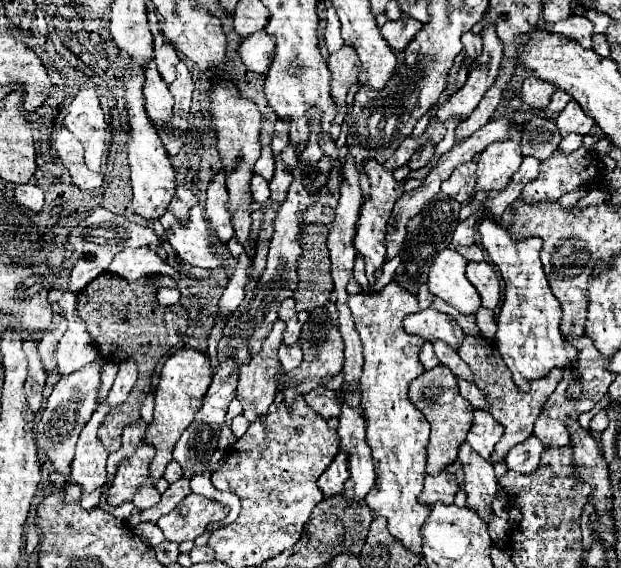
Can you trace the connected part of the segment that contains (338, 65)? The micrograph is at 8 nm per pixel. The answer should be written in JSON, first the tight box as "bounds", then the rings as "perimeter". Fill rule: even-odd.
{"bounds":[326,45,360,139],"perimeter":[[[344,45],[338,53],[330,53],[326,63],[328,63],[330,73],[334,75],[334,79],[332,79],[332,99],[338,107],[338,117],[334,119],[334,123],[338,123],[338,125],[334,125],[330,133],[336,139],[338,133],[340,133],[340,123],[344,121],[344,113],[346,113],[346,93],[358,81],[356,73],[358,73],[360,67],[358,67],[358,57],[356,57],[354,49],[350,49],[350,45]]]}

